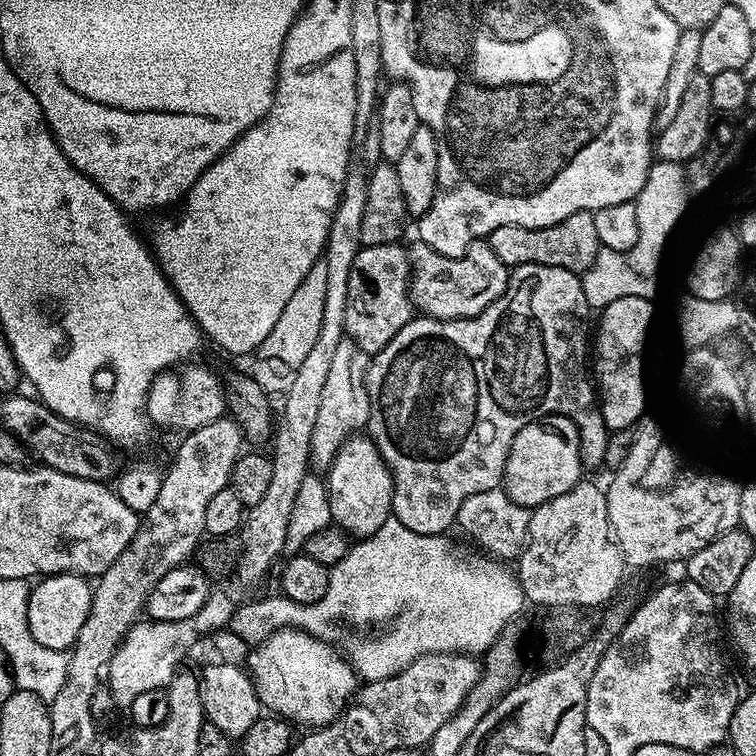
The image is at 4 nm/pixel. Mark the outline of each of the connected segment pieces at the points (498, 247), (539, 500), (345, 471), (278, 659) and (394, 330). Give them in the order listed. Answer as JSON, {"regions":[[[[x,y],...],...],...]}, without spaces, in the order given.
{"regions":[[[[591,212],[570,214],[562,222],[545,228],[527,228],[526,226],[498,226],[486,238],[490,250],[498,254],[498,258],[509,269],[519,264],[541,264],[542,266],[560,266],[562,270],[570,270],[577,274],[587,272],[602,249],[598,230],[594,230],[594,215]]],[[[553,414],[531,420],[514,438],[504,463],[502,487],[518,506],[533,510],[565,494],[582,480],[580,429],[571,416]]],[[[353,434],[344,441],[336,451],[336,456],[326,469],[326,485],[330,504],[331,523],[344,529],[352,538],[365,538],[374,534],[394,512],[394,489],[392,486],[392,471],[386,466],[376,443],[364,434]]],[[[290,627],[276,631],[264,643],[255,645],[253,652],[256,653],[249,658],[247,667],[250,669],[252,684],[256,687],[256,697],[269,713],[289,722],[322,728],[336,720],[336,717],[348,707],[357,691],[357,677],[352,668],[342,659],[341,653],[335,647],[329,646],[298,628]]],[[[403,243],[383,244],[382,246],[361,247],[359,254],[354,258],[354,266],[350,266],[350,282],[346,294],[346,310],[344,311],[344,330],[347,339],[357,344],[363,352],[375,354],[381,352],[406,326],[414,319],[414,305],[410,295],[410,269],[408,266],[408,248]]]]}

